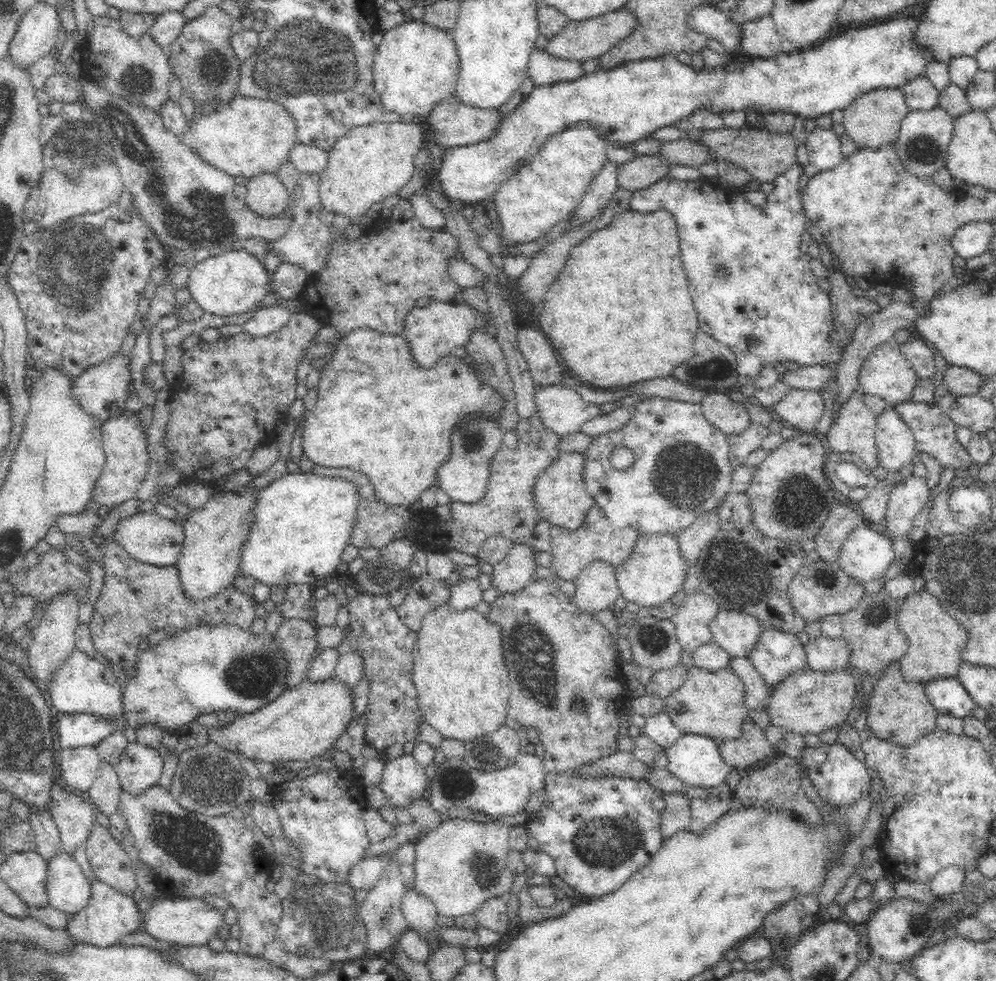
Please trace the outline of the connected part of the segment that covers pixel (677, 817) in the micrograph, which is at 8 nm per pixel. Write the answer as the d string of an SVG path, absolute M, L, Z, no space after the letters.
M663 792L665 807L661 810L661 833L664 838L691 826L691 798L686 792Z

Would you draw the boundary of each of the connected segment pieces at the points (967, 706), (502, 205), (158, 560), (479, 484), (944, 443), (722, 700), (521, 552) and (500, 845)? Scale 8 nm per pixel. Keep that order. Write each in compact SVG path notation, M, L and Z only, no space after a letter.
M937 676L925 682L925 691L940 713L948 713L958 718L972 715L976 707L973 698L956 676Z
M582 122L550 136L538 156L518 168L493 196L492 206L502 240L514 245L542 238L557 222L574 212L607 158L606 146L607 142Z
M154 511L140 512L126 518L114 533L114 540L120 543L126 552L154 566L176 565L184 548L185 527L170 518L162 518Z
M496 422L470 424L454 436L454 453L452 459L437 472L436 487L446 492L453 502L472 504L486 496L488 491L491 465L500 443L502 430Z
M912 400L902 404L902 406L896 406L896 409L902 413L906 423L912 427L918 453L928 454L928 458L932 458L936 462L936 466L942 471L954 470L958 473L959 471L966 472L968 470L972 461L966 446L956 436L957 424L944 413L938 404Z
M732 663L724 668L712 671L694 667L690 670L688 680L666 696L666 710L680 729L694 734L707 734L718 740L739 738L743 732L743 724L748 717L749 708L745 703L744 679L736 673Z
M513 543L504 559L492 566L490 570L492 585L500 591L500 594L525 588L536 578L536 567L539 566L538 554L540 551L530 544Z
M443 816L440 823L424 831L414 842L416 890L428 895L437 908L437 913L456 918L471 914L487 898L505 897L514 886L514 873L508 866L509 832L510 826L477 821L470 817L446 818Z

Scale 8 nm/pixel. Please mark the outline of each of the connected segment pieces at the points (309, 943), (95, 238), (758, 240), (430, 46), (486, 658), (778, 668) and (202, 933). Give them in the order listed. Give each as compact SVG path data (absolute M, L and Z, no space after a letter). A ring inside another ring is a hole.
M300 870L292 892L283 897L282 906L284 914L279 934L290 952L328 959L334 963L362 958L368 954L365 924L358 914L354 893L348 885L323 881Z
M118 203L102 212L78 215L58 225L39 227L34 234L24 234L8 272L26 315L26 343L35 367L58 361L78 376L97 360L122 348L151 270L166 261L166 248L146 221L137 212L122 211Z
M798 163L793 164L786 172L783 172L777 179L773 180L774 192L768 195L767 202L764 205L752 205L739 192L736 188L727 187L725 185L714 183L711 179L700 178L697 180L680 180L676 178L674 174L667 174L662 177L662 180L658 180L656 184L652 186L641 188L636 190L632 202L630 202L630 209L638 209L640 211L647 211L650 209L670 209L676 219L678 219L678 234L680 234L681 250L684 252L682 258L684 258L684 268L686 268L686 274L688 274L688 280L690 280L690 294L694 296L694 304L696 304L696 310L698 310L698 320L700 320L700 331L704 331L710 336L719 340L722 344L732 349L732 352L736 354L738 363L738 385L747 385L755 382L756 378L760 376L762 368L764 366L778 366L778 364L784 364L784 362L794 362L799 366L815 365L818 363L837 364L842 358L844 351L851 344L850 338L853 336L855 329L859 326L860 322L853 325L844 325L843 332L845 334L838 334L842 330L842 323L838 321L838 317L832 311L832 303L829 296L826 295L818 284L816 283L815 276L811 275L810 266L808 265L807 254L803 254L799 249L802 232L804 232L805 217L801 209L801 193L798 190L800 188L800 178L804 176L804 167ZM723 264L727 266L728 278L718 279L714 274L714 268Z
M409 18L382 34L383 40L377 46L378 54L374 60L374 77L376 77L376 87L384 105L400 116L410 114L416 119L425 119L442 100L449 97L455 90L460 70L460 57L452 32L440 25L426 23L424 20L413 21Z
M446 600L424 613L417 633L413 644L413 677L417 690L417 705L424 719L443 736L462 742L500 728L507 718L511 693L509 670L502 648L502 625L498 621L488 619L478 608L454 609L449 600Z
M765 628L748 656L769 687L808 665L808 653L797 635Z
M163 894L162 900L156 899L146 908L146 912L142 914L141 923L142 931L148 934L154 940L166 942L166 944L207 944L210 939L216 937L219 930L222 930L222 914L218 914L216 909L210 906L204 899L188 899L176 898Z

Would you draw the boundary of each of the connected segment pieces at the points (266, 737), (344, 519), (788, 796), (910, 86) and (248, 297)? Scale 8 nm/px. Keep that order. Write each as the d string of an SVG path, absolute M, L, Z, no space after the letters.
M336 674L322 680L304 678L300 684L291 686L256 712L237 717L224 730L208 730L208 737L248 758L259 758L265 762L310 761L332 748L336 740L346 733L350 722L355 720L358 706L354 694L355 685Z
M286 474L276 478L261 492L261 502L258 503L258 521L252 535L248 538L242 550L240 567L258 582L268 586L272 584L316 584L326 580L330 574L343 570L342 554L350 543L359 522L359 504L361 502L361 486L349 478L340 476L323 476L322 474Z
M781 754L779 758L764 768L741 771L741 779L736 784L733 793L741 806L753 805L762 801L774 801L780 807L794 807L804 817L808 817L808 821L817 821L819 819L819 813L815 808L815 804L808 801L808 797L806 797L800 787L800 780L802 778L797 769L795 759Z
M926 72L918 73L901 87L911 110L930 110L939 104L941 90Z
M225 249L222 254L210 256L198 264L192 262L187 285L197 308L202 307L204 311L225 317L259 308L264 296L274 292L272 278L273 275L260 258L252 256L245 249Z

